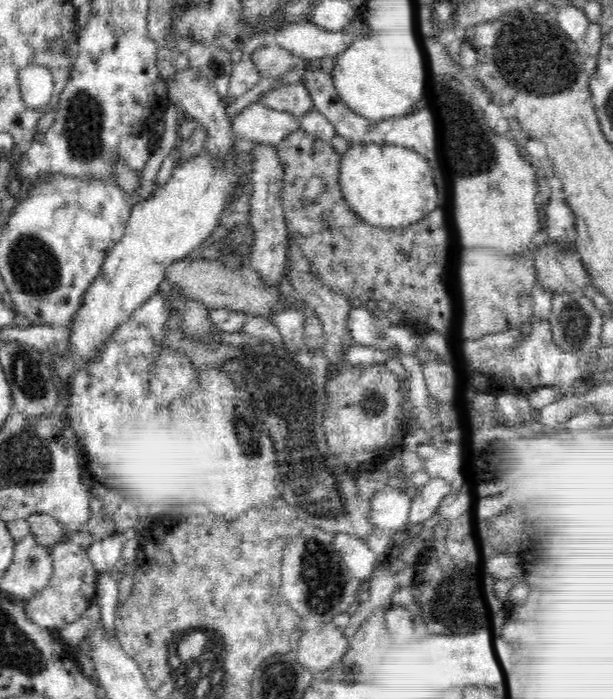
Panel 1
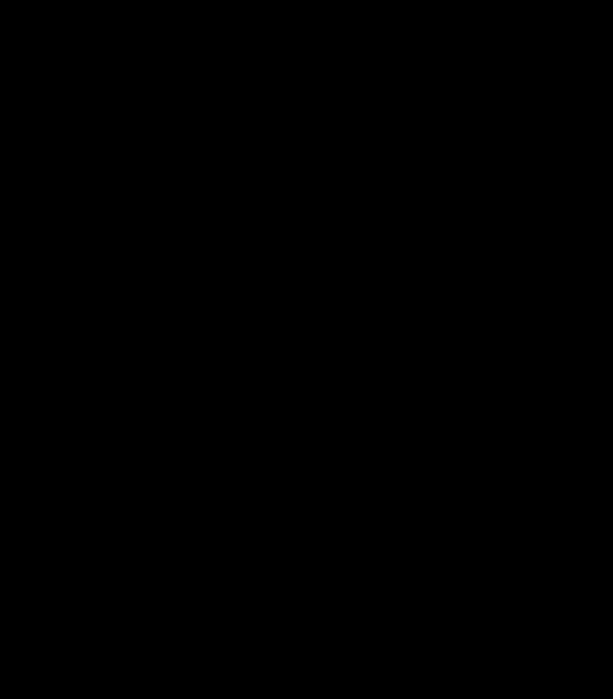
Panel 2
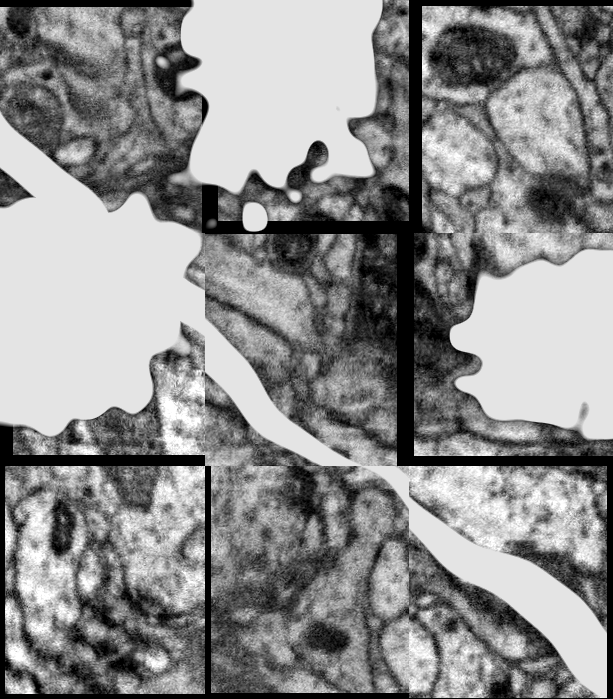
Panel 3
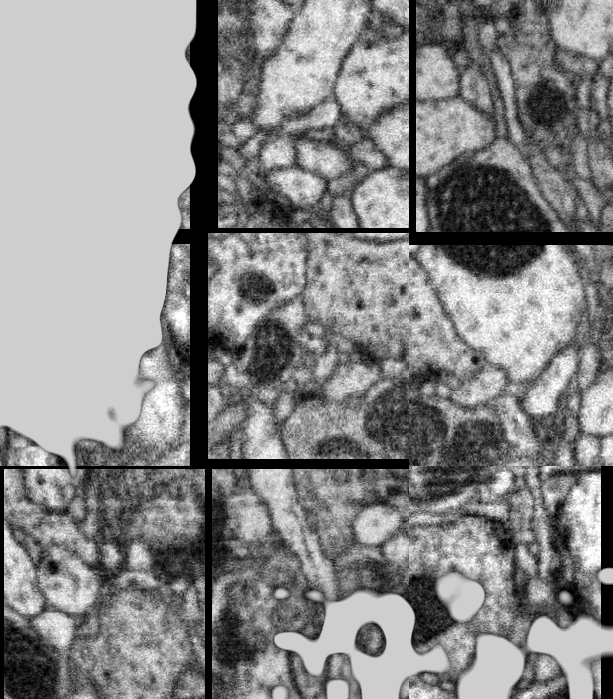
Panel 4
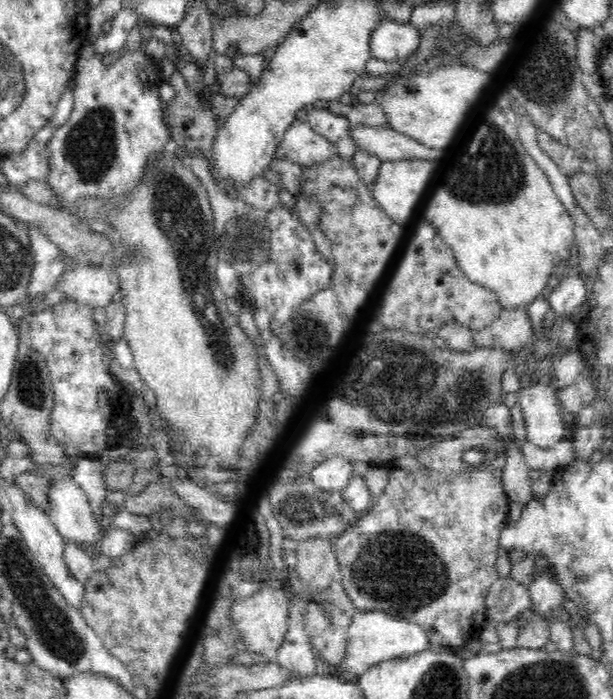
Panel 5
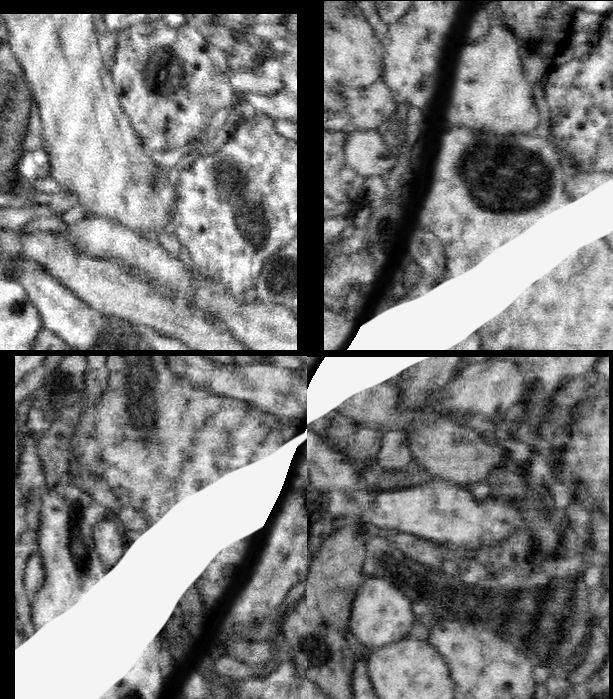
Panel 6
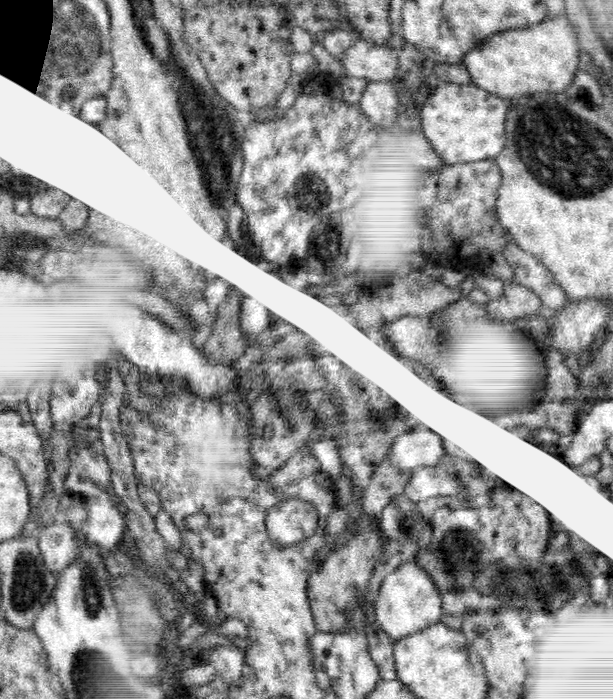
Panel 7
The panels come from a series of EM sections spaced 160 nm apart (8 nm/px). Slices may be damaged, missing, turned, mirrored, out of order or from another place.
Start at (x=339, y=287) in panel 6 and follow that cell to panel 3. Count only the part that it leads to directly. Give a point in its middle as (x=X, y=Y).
(x=339, y=262)

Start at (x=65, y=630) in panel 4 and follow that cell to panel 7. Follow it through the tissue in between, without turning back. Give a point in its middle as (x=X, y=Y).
(x=58, y=543)

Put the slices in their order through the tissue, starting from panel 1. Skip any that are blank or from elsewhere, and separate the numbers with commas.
1, 5, 4, 7, 6, 3

